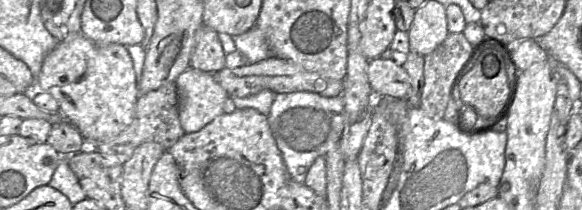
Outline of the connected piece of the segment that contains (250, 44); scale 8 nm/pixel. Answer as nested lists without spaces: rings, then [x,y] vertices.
[[[254,25],[249,31],[232,36],[236,50],[227,54],[225,68],[237,68],[273,57],[264,33]]]

